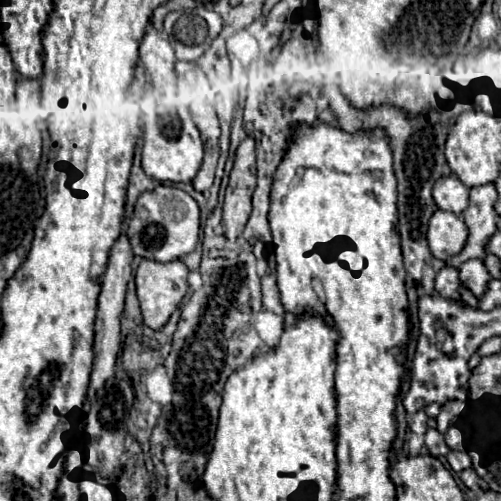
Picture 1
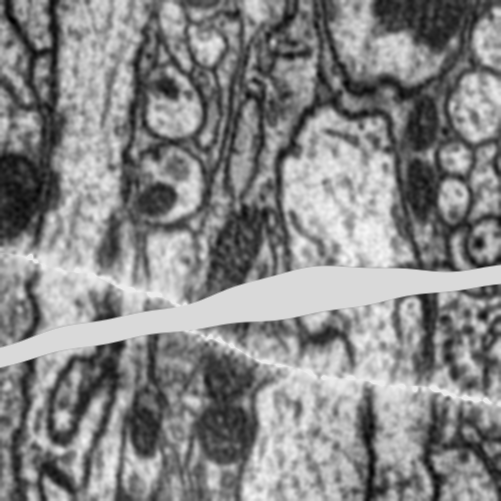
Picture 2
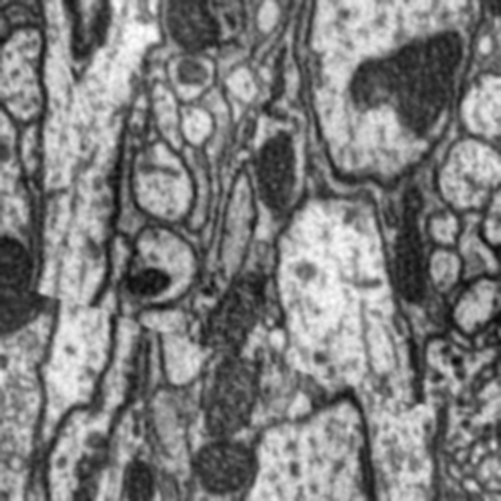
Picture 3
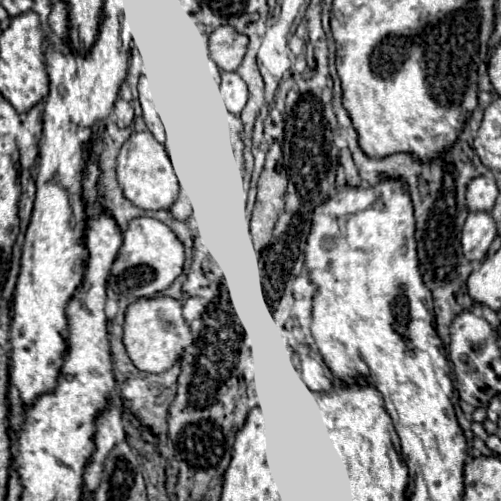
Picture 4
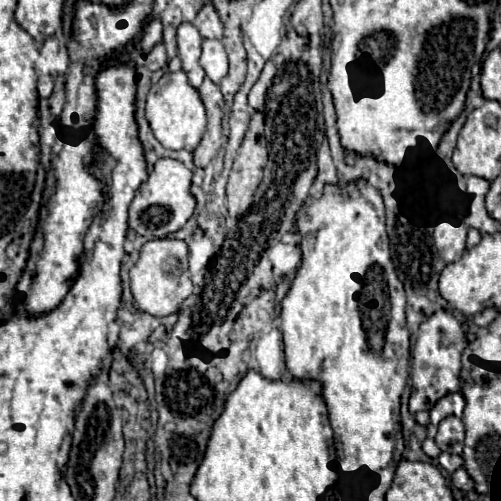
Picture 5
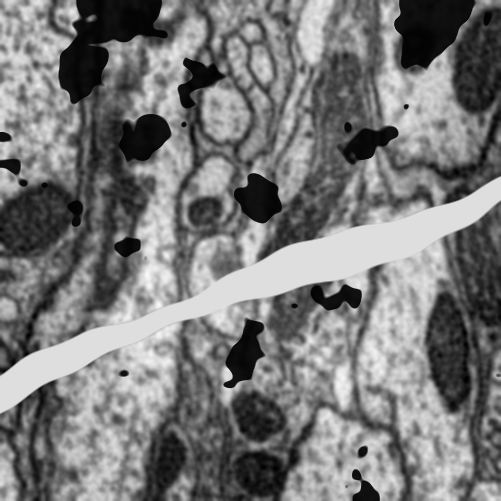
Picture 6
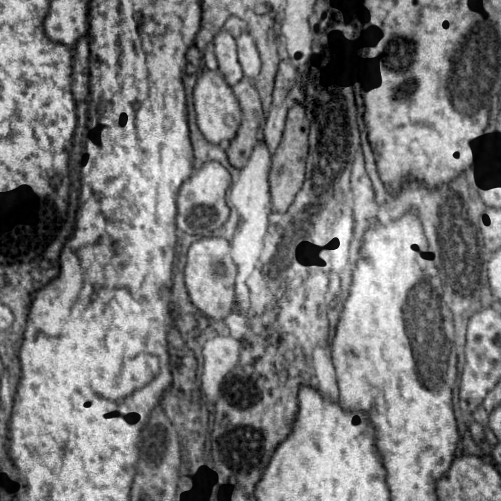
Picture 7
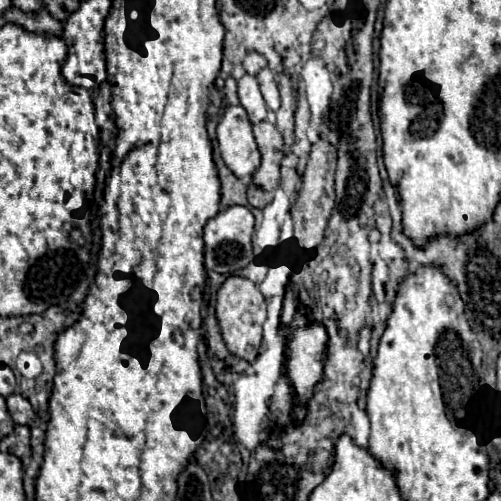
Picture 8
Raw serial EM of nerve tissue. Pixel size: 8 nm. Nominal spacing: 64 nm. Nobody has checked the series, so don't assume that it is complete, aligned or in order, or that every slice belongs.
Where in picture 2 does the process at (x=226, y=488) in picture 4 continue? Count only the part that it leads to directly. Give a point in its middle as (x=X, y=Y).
(x=307, y=472)

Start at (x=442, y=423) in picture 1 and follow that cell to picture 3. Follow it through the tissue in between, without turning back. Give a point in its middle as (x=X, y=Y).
(x=485, y=447)

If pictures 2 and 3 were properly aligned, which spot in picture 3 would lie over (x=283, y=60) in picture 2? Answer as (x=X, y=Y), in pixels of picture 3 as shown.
(x=272, y=135)

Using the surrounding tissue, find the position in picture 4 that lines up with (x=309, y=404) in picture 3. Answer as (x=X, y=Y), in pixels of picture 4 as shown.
(x=321, y=368)

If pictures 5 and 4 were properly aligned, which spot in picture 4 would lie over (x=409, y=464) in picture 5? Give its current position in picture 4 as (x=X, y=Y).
(x=479, y=465)

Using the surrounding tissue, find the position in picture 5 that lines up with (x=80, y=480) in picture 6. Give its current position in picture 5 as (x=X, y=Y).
(x=8, y=450)

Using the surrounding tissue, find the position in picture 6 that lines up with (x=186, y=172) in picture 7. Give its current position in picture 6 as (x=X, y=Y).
(x=192, y=165)

